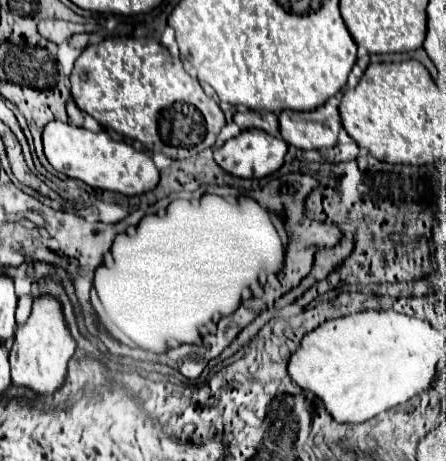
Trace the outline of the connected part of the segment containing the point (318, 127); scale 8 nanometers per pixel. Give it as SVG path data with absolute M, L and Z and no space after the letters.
M329 102L313 112L283 110L279 114L281 138L301 150L325 150L337 144L341 130L339 110Z

